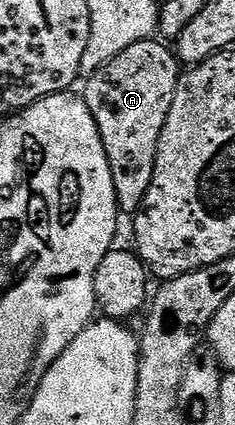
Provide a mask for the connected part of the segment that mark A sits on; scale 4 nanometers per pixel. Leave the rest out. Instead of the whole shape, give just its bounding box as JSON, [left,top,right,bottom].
[84,38,180,213]

